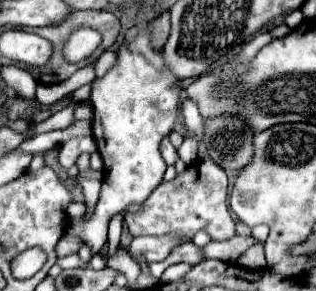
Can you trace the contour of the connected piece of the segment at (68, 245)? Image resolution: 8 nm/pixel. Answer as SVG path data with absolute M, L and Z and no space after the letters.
M64 236L57 243L55 252L58 258L63 258L70 254L77 253L83 244L84 241L81 239Z

